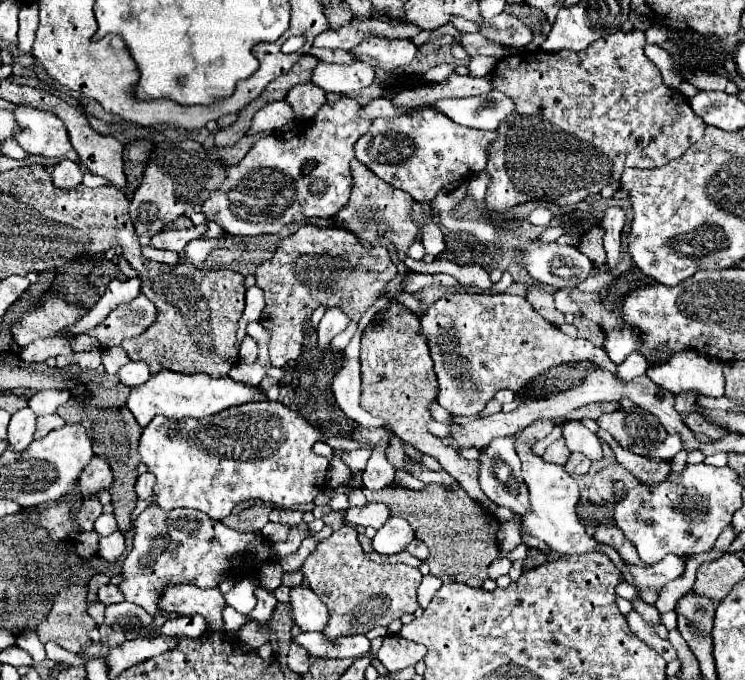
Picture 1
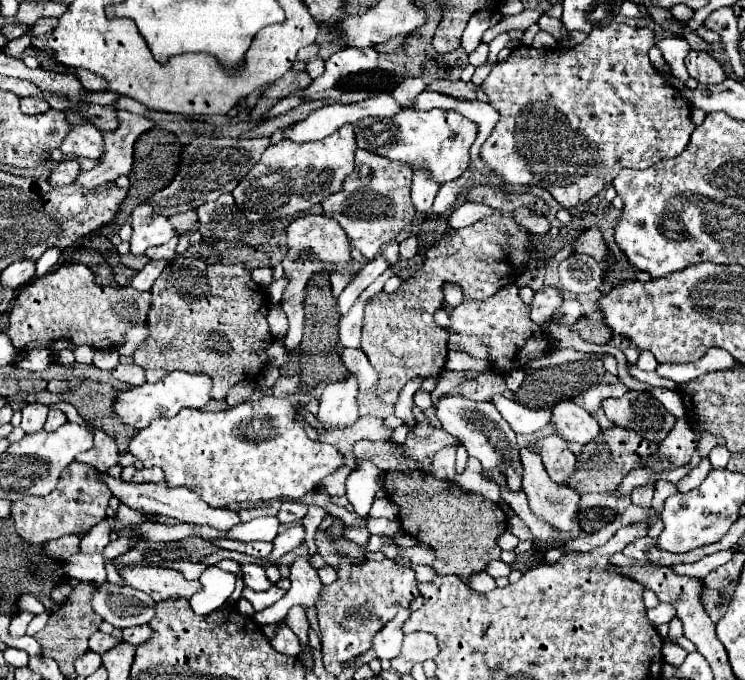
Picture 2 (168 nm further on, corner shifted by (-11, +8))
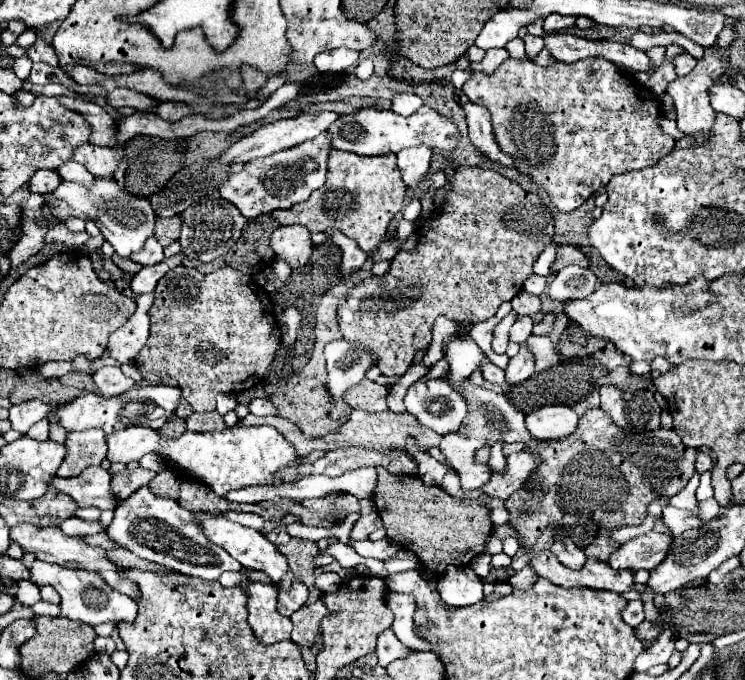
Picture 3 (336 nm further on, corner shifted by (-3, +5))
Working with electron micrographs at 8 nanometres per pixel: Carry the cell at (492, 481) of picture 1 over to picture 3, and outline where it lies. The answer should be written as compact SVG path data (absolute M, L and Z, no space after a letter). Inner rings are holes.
M442 379L416 381L408 389L404 405L424 427L440 435L458 433L468 417L466 399Z

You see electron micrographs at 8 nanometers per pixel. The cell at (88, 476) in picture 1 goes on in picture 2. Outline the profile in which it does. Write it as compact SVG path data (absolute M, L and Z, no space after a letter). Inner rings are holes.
M92 428L92 432L94 432L94 446L88 452L78 454L76 462L82 462L82 464L88 464L100 472L106 472L118 460L116 442L104 430Z

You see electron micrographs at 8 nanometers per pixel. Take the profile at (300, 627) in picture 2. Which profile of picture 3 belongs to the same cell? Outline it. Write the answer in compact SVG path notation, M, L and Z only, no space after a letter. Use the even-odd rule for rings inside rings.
M292 583L292 589L288 593L278 595L278 609L284 615L296 613L308 599L308 587L304 583Z

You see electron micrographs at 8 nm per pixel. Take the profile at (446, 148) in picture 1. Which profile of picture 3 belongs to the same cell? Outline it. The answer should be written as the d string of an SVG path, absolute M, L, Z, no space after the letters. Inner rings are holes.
M422 105L416 113L410 117L396 115L394 111L380 111L380 109L360 109L350 115L342 115L336 123L328 127L332 135L332 147L340 151L350 151L356 155L388 155L388 153L400 153L408 147L426 145L430 151L440 155L450 155L460 139L458 139L458 127L454 121L438 113L436 109L430 109Z

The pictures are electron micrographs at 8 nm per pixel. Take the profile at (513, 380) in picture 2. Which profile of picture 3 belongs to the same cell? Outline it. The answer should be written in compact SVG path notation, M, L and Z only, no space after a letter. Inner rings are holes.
M488 361L488 363L484 363L484 365L480 367L480 371L482 371L482 375L484 375L484 377L486 377L490 383L496 383L496 385L504 385L504 379L506 379L504 371L502 371L500 367L492 365L490 361Z

